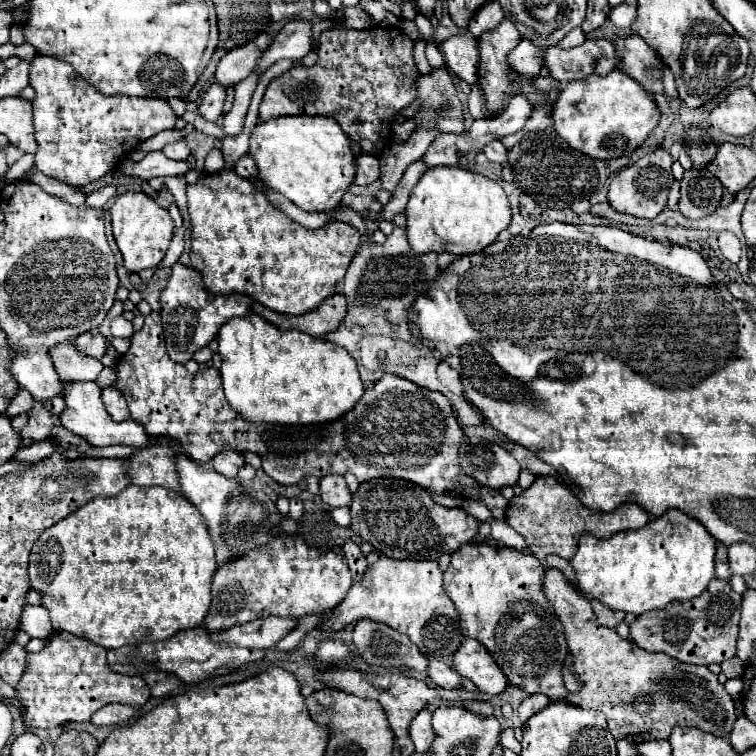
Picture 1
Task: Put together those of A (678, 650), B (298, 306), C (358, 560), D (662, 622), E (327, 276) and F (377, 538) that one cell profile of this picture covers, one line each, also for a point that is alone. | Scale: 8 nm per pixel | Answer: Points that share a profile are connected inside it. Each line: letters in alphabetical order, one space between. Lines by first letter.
A D
B E
C
F

